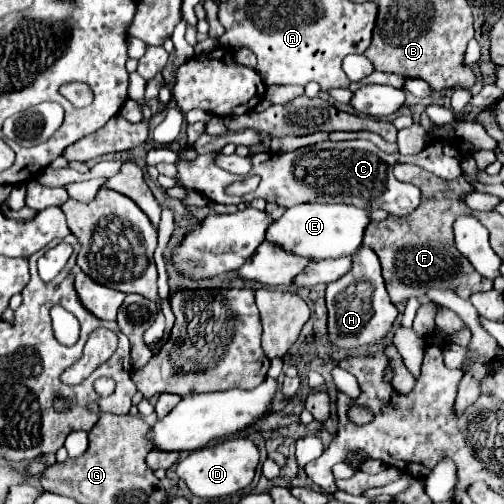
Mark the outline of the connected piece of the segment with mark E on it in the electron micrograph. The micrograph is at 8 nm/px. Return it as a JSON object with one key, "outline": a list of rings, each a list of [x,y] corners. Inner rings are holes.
{"outline":[[[298,204],[286,210],[286,214],[270,226],[266,240],[274,240],[282,244],[282,248],[290,252],[298,252],[300,256],[314,256],[314,260],[334,258],[334,256],[352,256],[358,252],[362,244],[362,234],[370,224],[370,216],[362,208],[354,208],[352,204]]]}

